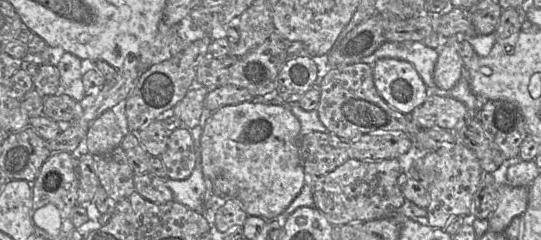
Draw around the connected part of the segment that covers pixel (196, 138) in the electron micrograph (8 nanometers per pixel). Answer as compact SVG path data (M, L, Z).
M199 124L191 129L196 163L191 175L185 180L165 179L166 185L173 193L174 200L195 211L203 212L205 208L205 194L207 191L207 181L202 172L200 156L200 137L202 126Z

